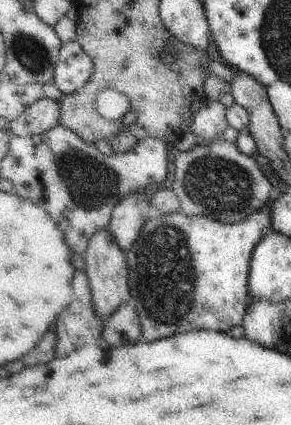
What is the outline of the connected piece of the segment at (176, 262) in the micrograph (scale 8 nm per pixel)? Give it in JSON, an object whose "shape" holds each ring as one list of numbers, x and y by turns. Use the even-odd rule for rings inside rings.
{"shape":[[273,202,265,209,251,214,245,223,239,225,223,223,211,215,187,215,182,210,173,215,151,217,141,237,129,252,132,302,143,323,144,339,157,341,187,331,229,331,233,327,243,326,253,301,249,289,253,257,257,247,273,229]]}

